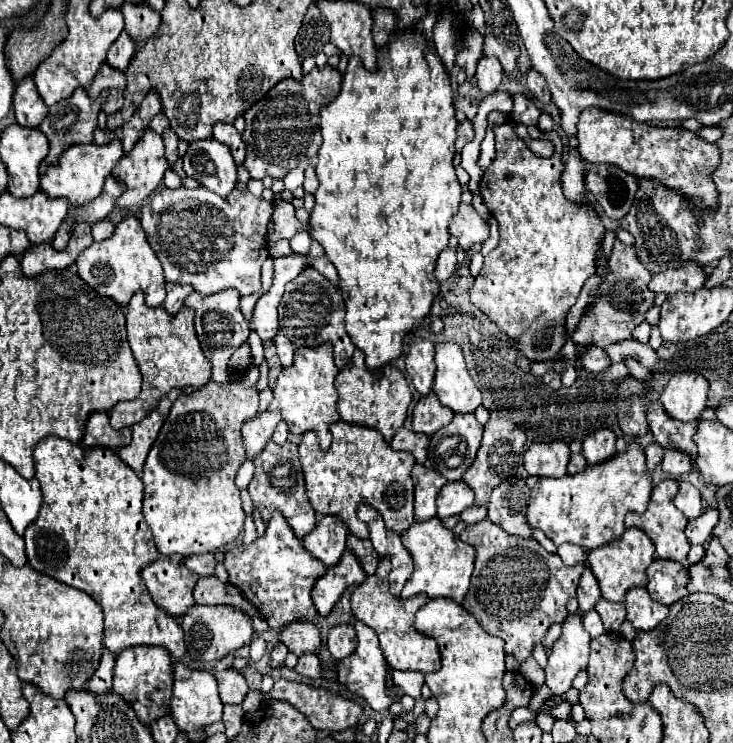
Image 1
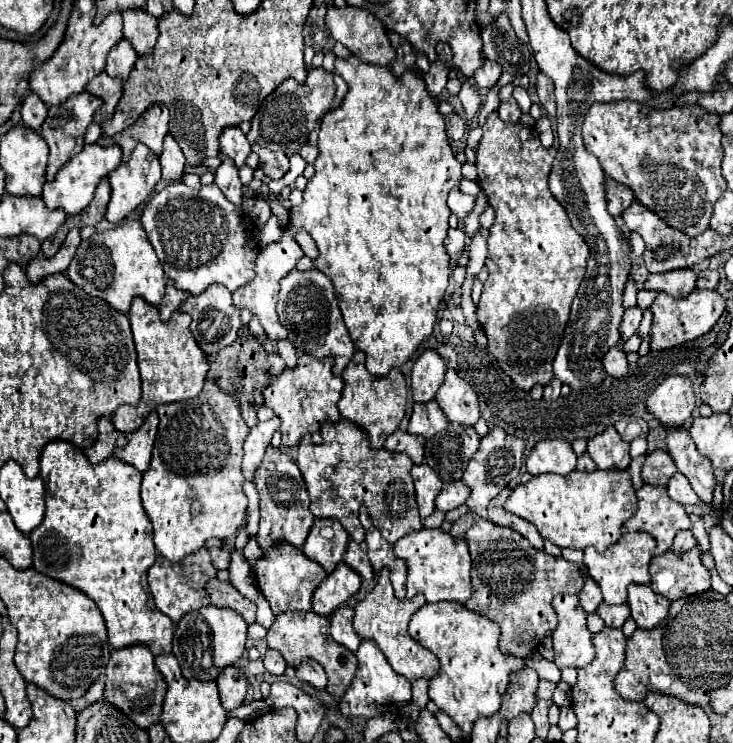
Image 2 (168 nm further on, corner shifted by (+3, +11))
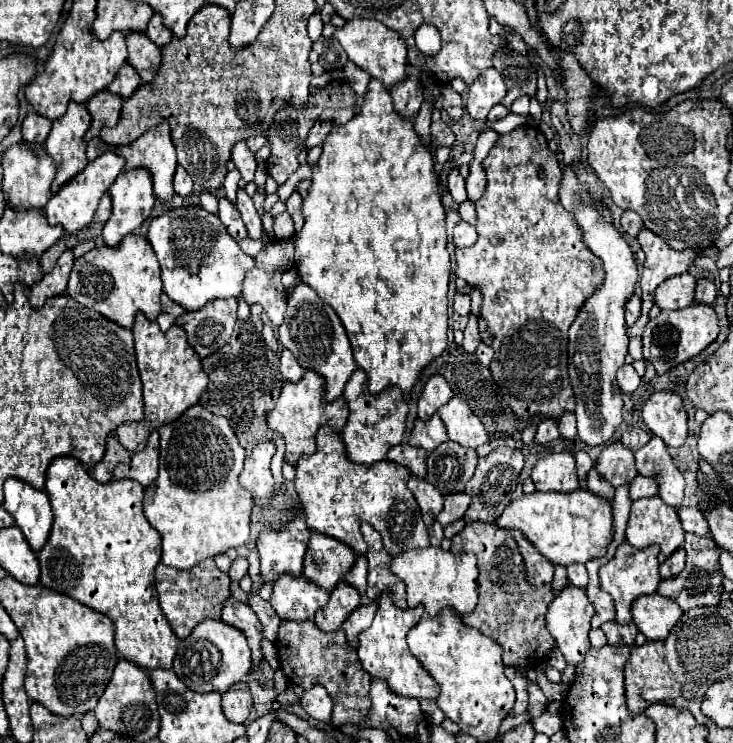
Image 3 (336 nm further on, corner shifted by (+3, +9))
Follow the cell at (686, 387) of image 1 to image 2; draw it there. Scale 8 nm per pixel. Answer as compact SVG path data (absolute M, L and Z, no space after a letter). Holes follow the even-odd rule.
M668 376L648 398L648 412L664 426L682 426L696 408L692 380L688 376Z

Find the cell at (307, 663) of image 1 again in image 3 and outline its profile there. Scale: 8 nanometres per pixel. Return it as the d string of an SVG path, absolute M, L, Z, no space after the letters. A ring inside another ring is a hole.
M314 686L312 690L306 690L302 696L302 708L318 722L330 722L332 714L332 700L324 686Z

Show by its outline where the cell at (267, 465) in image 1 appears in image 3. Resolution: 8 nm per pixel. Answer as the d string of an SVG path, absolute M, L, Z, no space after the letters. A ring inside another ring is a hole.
M302 510L296 512L296 518L288 522L282 532L264 530L256 544L260 554L262 580L276 582L284 574L300 576L308 538L310 538L310 530L304 524Z

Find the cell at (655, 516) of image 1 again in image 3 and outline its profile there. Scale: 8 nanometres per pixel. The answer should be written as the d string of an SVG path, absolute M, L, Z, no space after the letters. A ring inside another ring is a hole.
M660 496L632 502L626 526L626 542L630 546L642 550L652 544L658 544L662 550L658 560L664 562L684 544L684 534L686 532L676 518L676 510L660 502Z

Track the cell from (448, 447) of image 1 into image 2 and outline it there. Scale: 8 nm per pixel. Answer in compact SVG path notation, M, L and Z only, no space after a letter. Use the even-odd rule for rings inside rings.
M450 424L442 434L432 436L426 442L426 464L438 472L444 482L460 480L462 472L478 450L480 436L474 428Z

